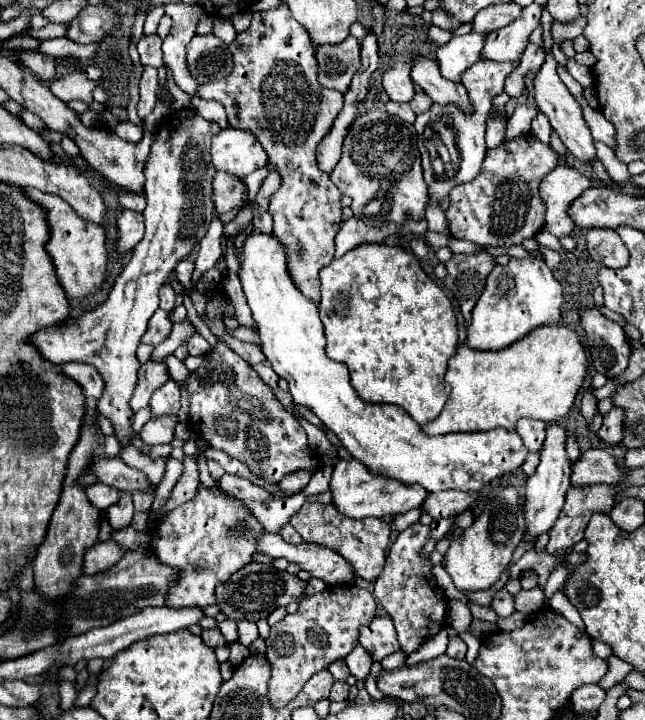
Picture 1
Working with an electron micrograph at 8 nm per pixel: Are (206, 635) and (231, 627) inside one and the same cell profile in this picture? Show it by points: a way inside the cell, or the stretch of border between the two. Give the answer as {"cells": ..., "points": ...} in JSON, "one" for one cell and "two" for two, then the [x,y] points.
{"cells":"two","points":[[218,628],[219,632],[221,632],[221,634],[223,635],[223,638],[225,638],[226,643]]}

